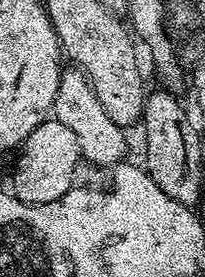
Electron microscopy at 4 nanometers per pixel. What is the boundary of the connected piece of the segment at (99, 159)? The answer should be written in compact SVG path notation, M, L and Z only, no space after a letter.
M70 67L63 72L52 113L79 139L81 156L86 161L88 159L94 165L113 167L125 158L122 156L126 153L127 134L119 125L112 123L112 119L108 119L108 111L100 107L100 99L96 99L96 91L81 69Z

